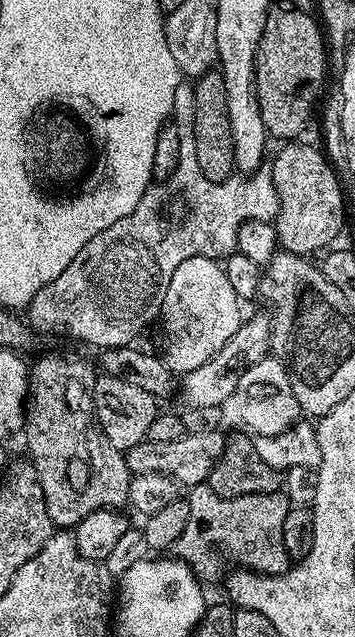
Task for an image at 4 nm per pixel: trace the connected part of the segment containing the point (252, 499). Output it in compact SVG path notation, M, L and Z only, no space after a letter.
M203 483L189 486L187 493L190 494L185 494L184 499L188 503L188 524L184 535L176 539L172 553L193 569L199 581L214 581L218 572L220 577L222 553L231 553L241 568L253 569L267 577L275 577L291 568L292 562L284 547L284 519L288 519L292 504L285 492L221 497L212 491L210 484Z

